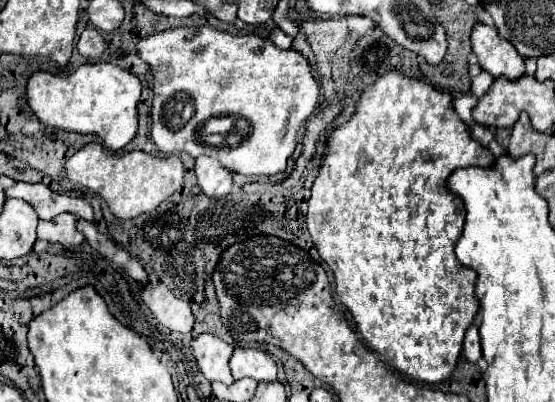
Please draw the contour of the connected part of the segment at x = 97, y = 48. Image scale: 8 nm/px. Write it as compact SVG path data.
M85 28L77 42L77 50L85 58L99 58L107 48L109 44L103 40L103 36L95 28Z

